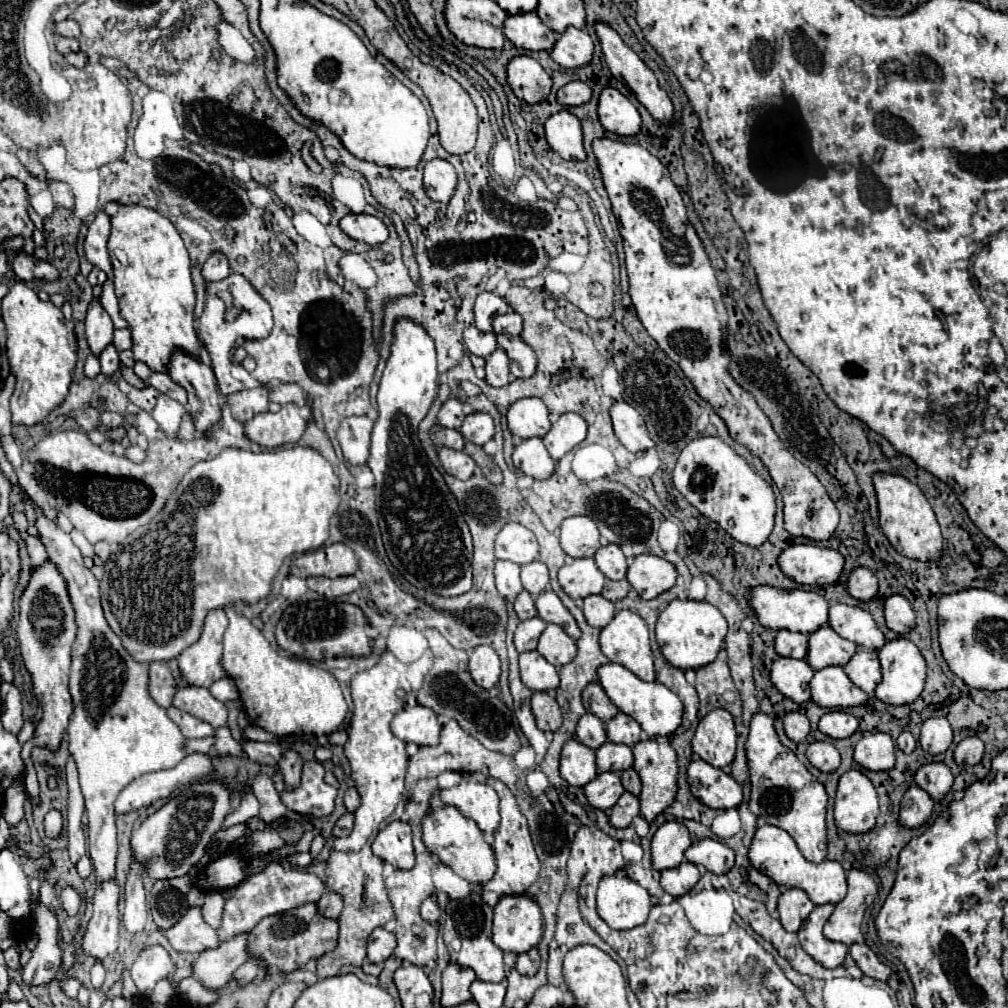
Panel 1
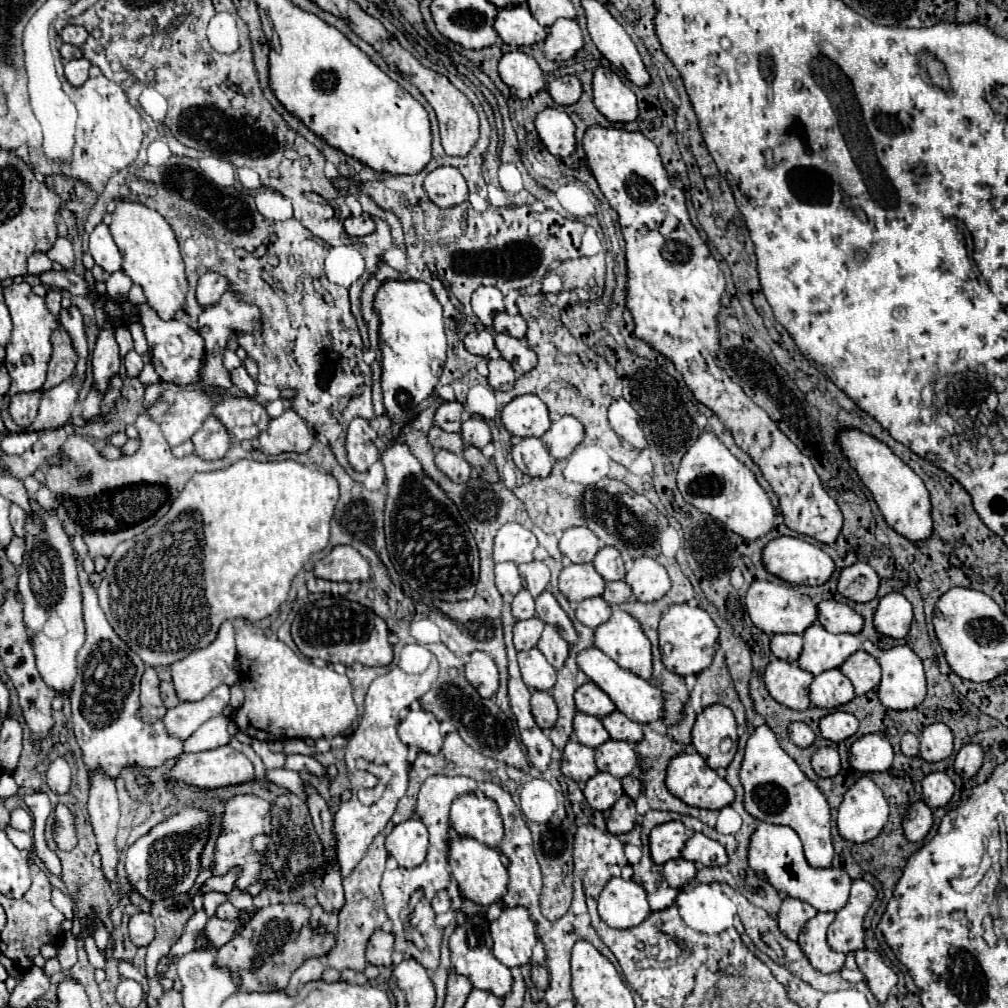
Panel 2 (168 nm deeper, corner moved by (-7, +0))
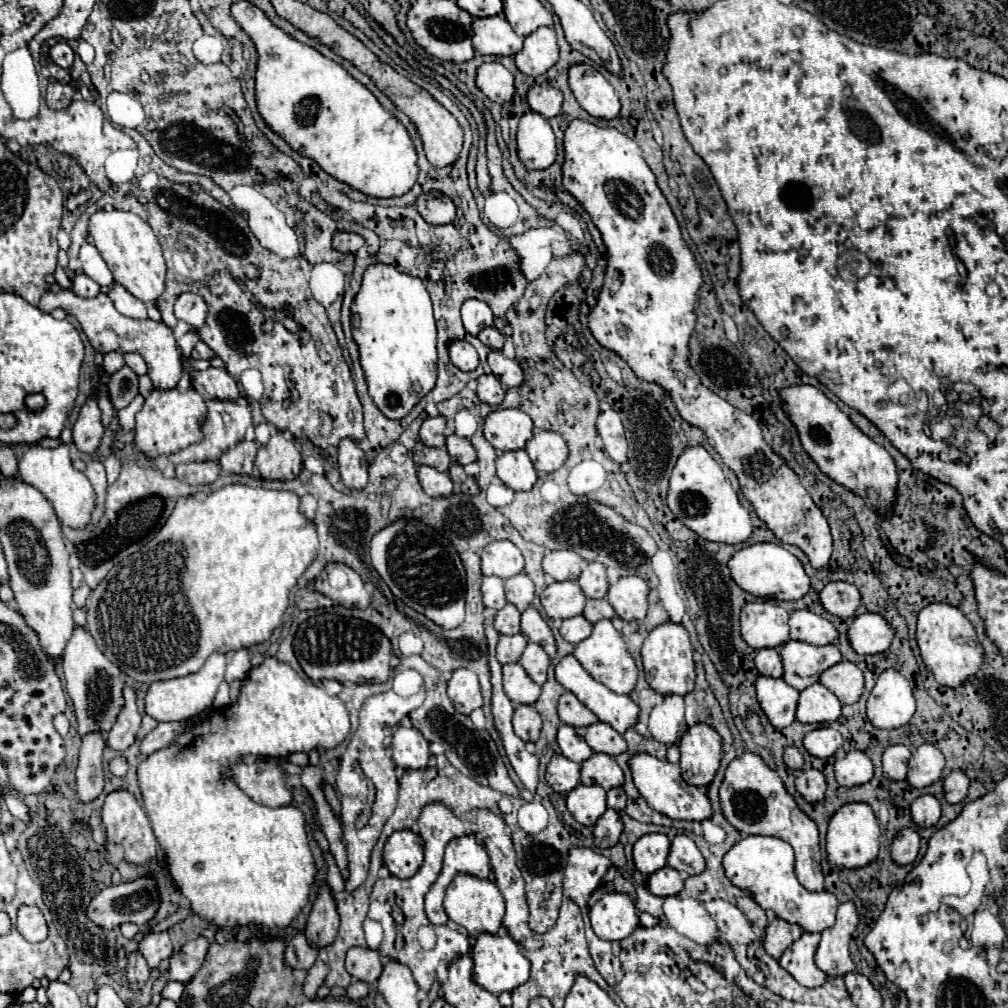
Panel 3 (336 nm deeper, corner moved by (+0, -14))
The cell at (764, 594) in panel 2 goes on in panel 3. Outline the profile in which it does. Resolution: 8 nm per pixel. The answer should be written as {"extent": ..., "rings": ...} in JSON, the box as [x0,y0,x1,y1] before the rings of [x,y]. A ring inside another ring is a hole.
{"extent":[740,600,788,650],"rings":[[[772,600],[748,602],[740,612],[742,638],[754,650],[778,648],[788,640],[788,612]]]}

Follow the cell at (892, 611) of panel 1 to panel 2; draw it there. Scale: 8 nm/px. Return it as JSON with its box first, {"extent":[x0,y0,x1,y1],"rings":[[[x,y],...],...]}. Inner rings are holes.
{"extent":[875,594,913,638],"rings":[[[887,594],[875,610],[875,628],[891,638],[905,638],[913,622],[913,606],[903,594]]]}

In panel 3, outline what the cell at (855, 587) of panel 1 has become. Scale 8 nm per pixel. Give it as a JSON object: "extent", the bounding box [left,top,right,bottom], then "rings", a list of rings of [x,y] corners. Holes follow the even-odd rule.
{"extent":[820,582,860,618],"rings":[[[830,582],[820,592],[820,602],[826,612],[840,618],[854,616],[856,608],[860,606],[860,592],[854,584],[848,582]]]}

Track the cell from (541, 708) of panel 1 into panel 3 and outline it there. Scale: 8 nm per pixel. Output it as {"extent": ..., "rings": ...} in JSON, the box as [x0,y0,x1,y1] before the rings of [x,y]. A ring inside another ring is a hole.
{"extent":[514,706,542,742],"rings":[[[516,706],[514,708],[514,732],[516,736],[520,736],[524,742],[536,742],[540,736],[540,728],[542,728],[542,720],[540,714],[534,710],[534,706]]]}

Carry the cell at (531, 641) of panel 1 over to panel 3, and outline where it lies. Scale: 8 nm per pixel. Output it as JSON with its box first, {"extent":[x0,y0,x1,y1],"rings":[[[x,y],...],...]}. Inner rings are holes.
{"extent":[496,634,528,664],"rings":[[[514,634],[514,636],[500,636],[498,646],[496,646],[496,658],[500,664],[510,664],[510,662],[518,662],[524,648],[526,648],[528,640],[524,638],[524,634]]]}

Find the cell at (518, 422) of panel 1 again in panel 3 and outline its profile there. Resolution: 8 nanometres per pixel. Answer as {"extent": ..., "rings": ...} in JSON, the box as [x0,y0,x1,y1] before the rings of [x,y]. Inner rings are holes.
{"extent":[484,410,534,450],"rings":[[[494,410],[484,420],[484,438],[496,450],[520,450],[532,438],[534,424],[522,410]]]}

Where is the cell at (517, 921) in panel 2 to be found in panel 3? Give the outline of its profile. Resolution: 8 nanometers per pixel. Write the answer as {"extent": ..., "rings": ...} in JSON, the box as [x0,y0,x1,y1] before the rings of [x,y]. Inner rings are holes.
{"extent":[472,934,530,1006],"rings":[[[478,934],[476,944],[472,948],[472,960],[474,960],[474,982],[486,988],[488,992],[499,996],[502,1006],[511,1004],[510,992],[520,984],[524,984],[530,976],[530,962],[526,960],[526,956],[520,952],[520,946],[510,936]]]}

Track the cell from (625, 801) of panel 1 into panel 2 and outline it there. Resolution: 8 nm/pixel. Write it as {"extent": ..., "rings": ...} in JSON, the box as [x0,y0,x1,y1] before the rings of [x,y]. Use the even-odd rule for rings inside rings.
{"extent":[607,794,637,834],"rings":[[[623,794],[615,806],[609,810],[609,818],[607,818],[607,830],[611,834],[627,834],[635,828],[635,818],[637,818],[637,810],[635,810],[635,802]]]}

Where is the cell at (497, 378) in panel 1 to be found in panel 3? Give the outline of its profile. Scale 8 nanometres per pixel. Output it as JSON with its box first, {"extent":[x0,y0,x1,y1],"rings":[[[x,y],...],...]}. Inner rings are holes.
{"extent":[478,374,504,406],"rings":[[[482,374],[478,378],[478,398],[484,402],[484,404],[490,404],[490,406],[498,406],[502,400],[504,400],[504,388],[502,384],[496,380],[494,374]]]}

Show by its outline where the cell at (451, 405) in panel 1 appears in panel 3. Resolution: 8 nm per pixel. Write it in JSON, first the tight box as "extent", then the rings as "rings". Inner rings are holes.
{"extent":[420,416,446,448],"rings":[[[442,416],[436,418],[426,418],[420,426],[420,442],[424,442],[426,446],[434,446],[434,448],[442,448],[444,446],[444,428],[446,428],[446,420]]]}

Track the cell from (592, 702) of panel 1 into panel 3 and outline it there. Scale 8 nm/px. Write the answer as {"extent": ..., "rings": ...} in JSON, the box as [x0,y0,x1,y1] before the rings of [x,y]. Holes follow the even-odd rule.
{"extent":[558,692,598,728],"rings":[[[564,692],[560,696],[558,716],[560,716],[562,724],[574,726],[574,728],[586,728],[586,726],[598,722],[598,718],[572,692]]]}

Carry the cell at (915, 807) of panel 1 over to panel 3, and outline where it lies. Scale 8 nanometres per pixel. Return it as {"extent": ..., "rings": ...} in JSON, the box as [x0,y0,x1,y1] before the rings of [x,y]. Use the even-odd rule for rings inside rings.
{"extent":[890,828,920,866],"rings":[[[906,828],[906,830],[902,830],[894,838],[890,854],[892,854],[892,860],[898,866],[906,866],[906,864],[912,864],[916,860],[918,848],[920,848],[920,836],[918,836],[918,832],[912,830],[912,828]]]}

